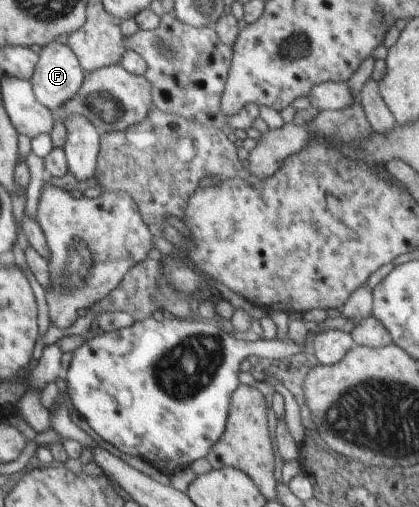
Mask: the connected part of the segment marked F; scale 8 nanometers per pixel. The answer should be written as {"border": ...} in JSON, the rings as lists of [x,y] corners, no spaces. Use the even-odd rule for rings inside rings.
{"border":[[[52,40],[49,44],[41,47],[41,60],[37,64],[37,70],[30,79],[30,83],[39,104],[43,104],[49,112],[59,116],[65,110],[63,108],[65,102],[71,100],[79,92],[79,88],[83,86],[84,75],[85,72],[75,54],[71,52],[71,48],[66,44]]]}

